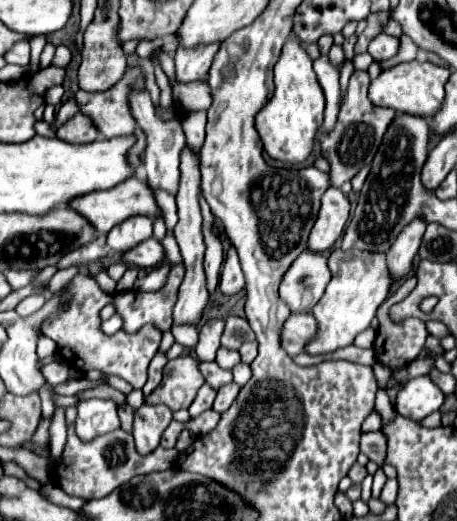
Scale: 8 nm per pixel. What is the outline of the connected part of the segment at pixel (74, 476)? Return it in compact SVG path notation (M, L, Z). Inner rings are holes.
M74 426L68 430L68 442L64 448L62 462L56 464L56 484L70 496L78 496L82 500L94 500L94 498L104 498L108 496L114 488L120 484L128 482L134 476L134 466L136 466L136 476L168 470L174 466L178 452L166 450L166 448L156 448L148 456L140 456L134 448L132 434L124 432L118 428L116 432L108 432L104 436L98 436L92 440L92 444L82 444L80 438L74 436Z

